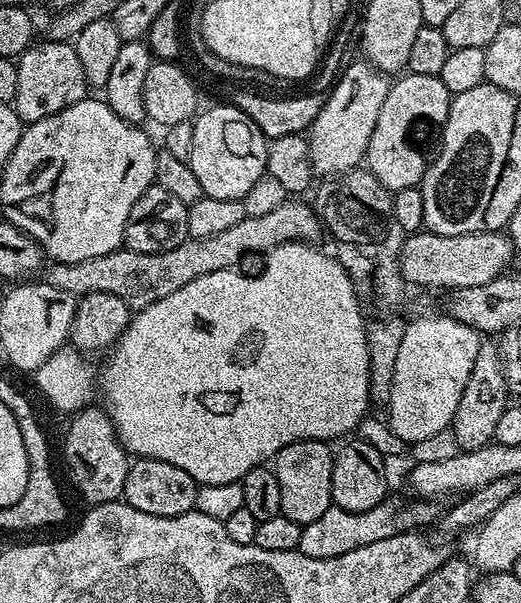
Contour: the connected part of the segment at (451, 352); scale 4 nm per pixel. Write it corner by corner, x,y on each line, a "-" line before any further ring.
442,314
412,318
405,329
405,337
401,337
401,350
397,353
397,365
393,369
393,389
385,405
385,419
391,431
397,433
405,445
425,441
425,437
433,437
433,433
450,428
457,413
457,404
461,402
461,393
465,393
465,385
469,385
469,373
473,373
473,361
481,342
480,332
458,323
450,314

